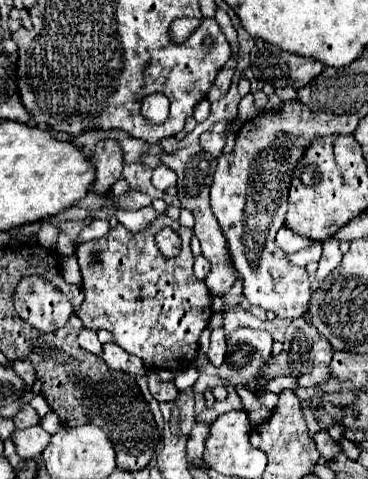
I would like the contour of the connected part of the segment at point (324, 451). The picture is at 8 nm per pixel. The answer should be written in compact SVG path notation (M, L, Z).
M319 431L319 433L313 435L313 439L315 439L315 443L317 443L317 449L321 451L321 457L333 457L333 455L343 453L341 445L331 439L329 431Z

